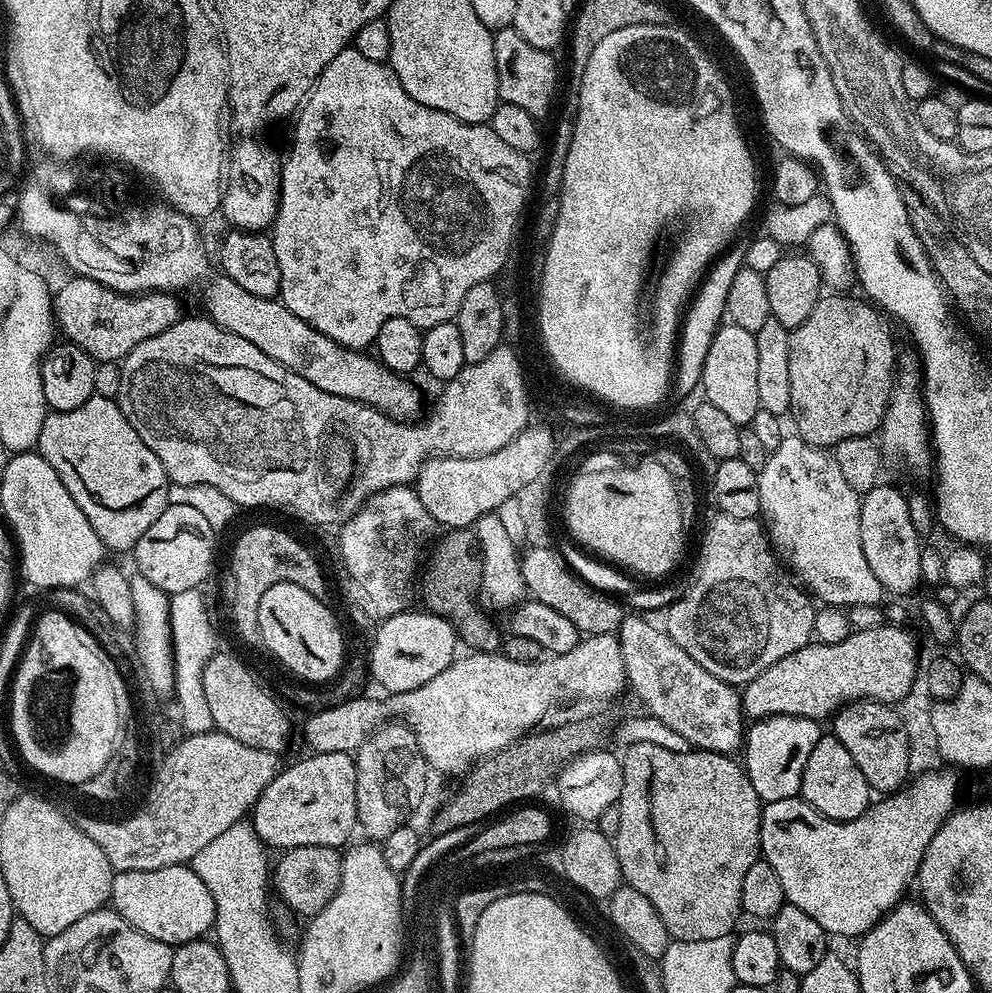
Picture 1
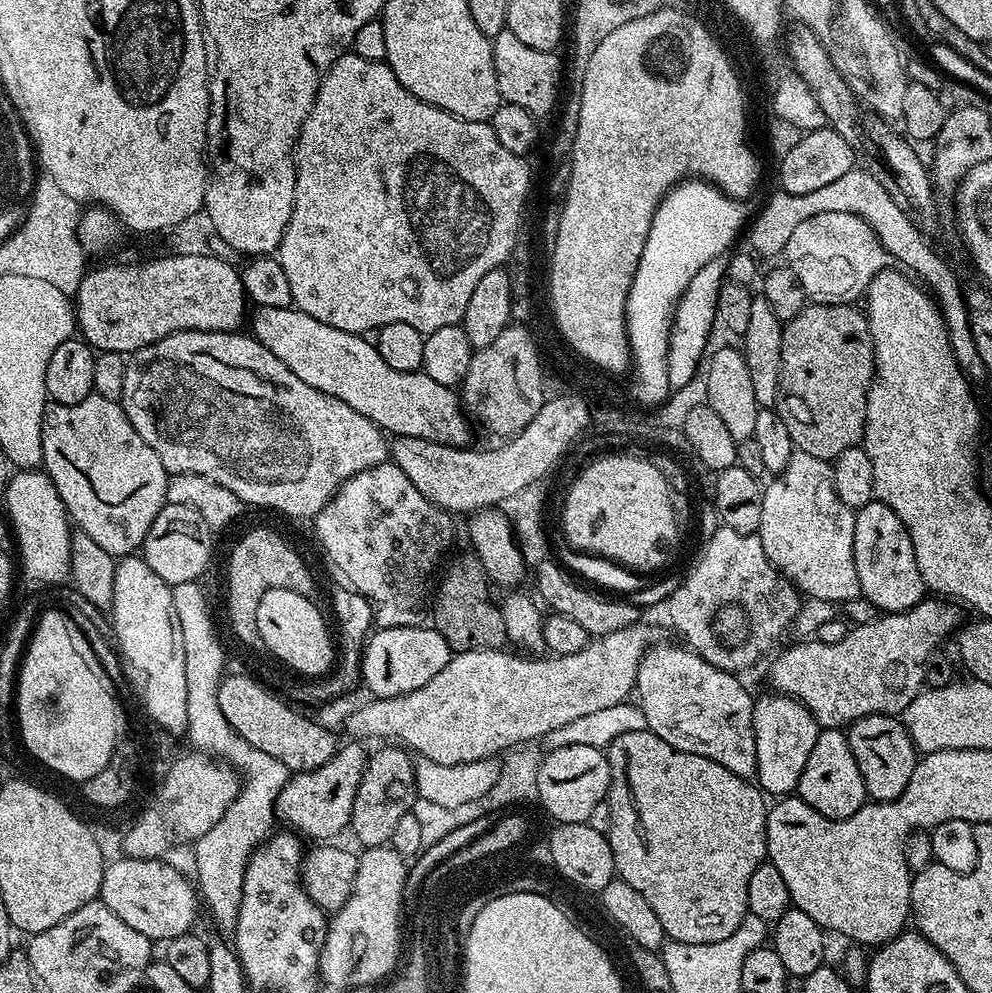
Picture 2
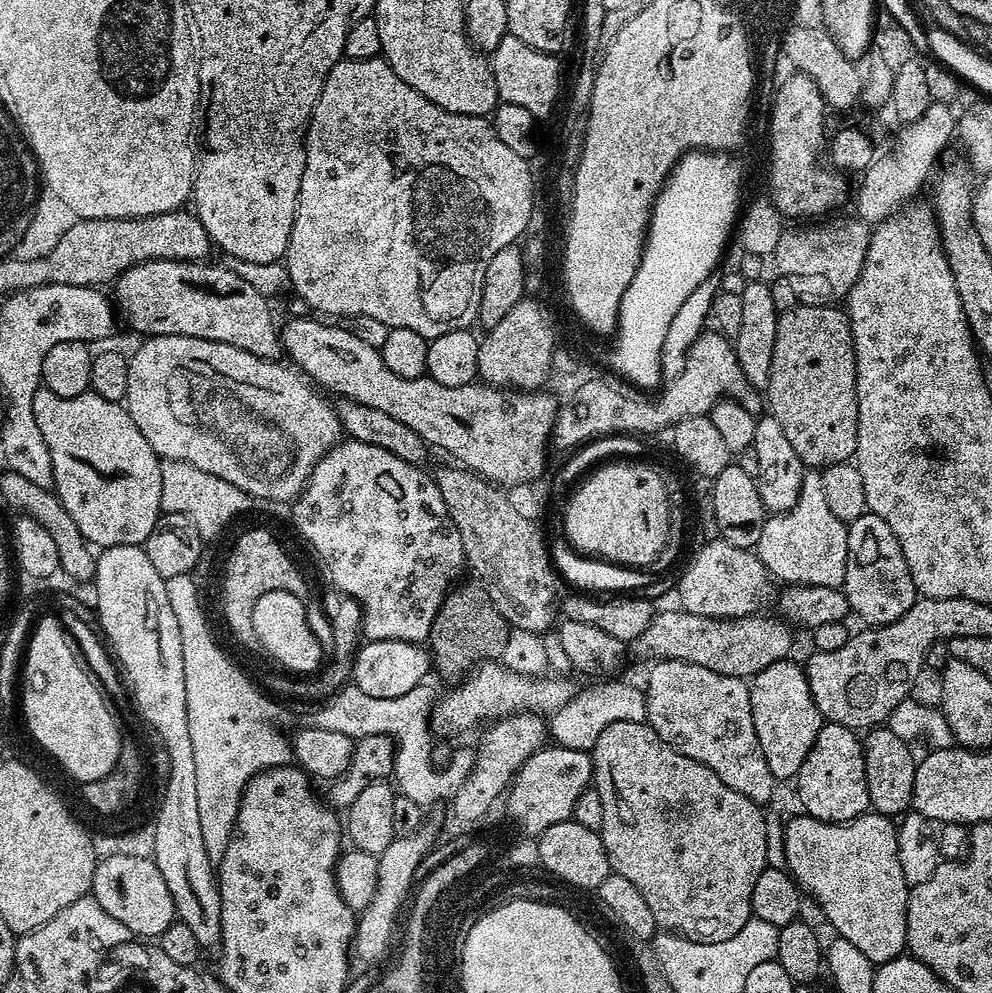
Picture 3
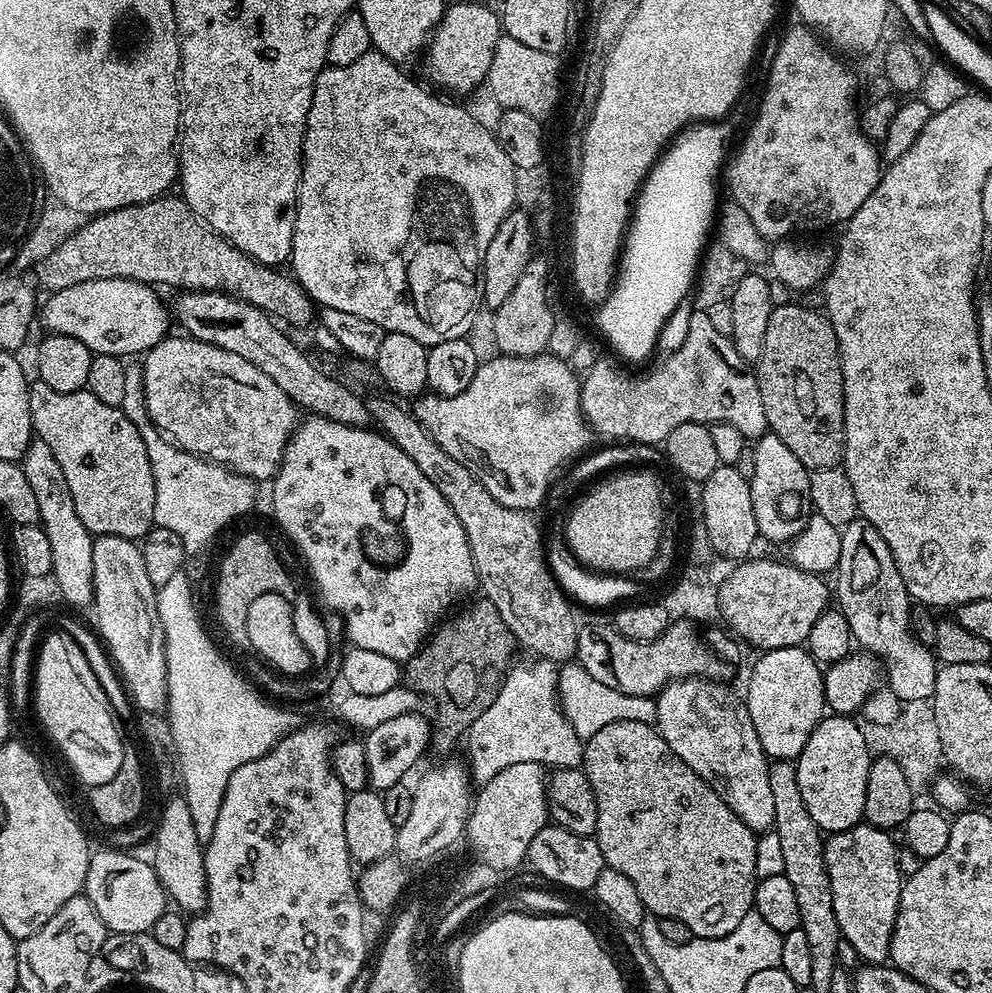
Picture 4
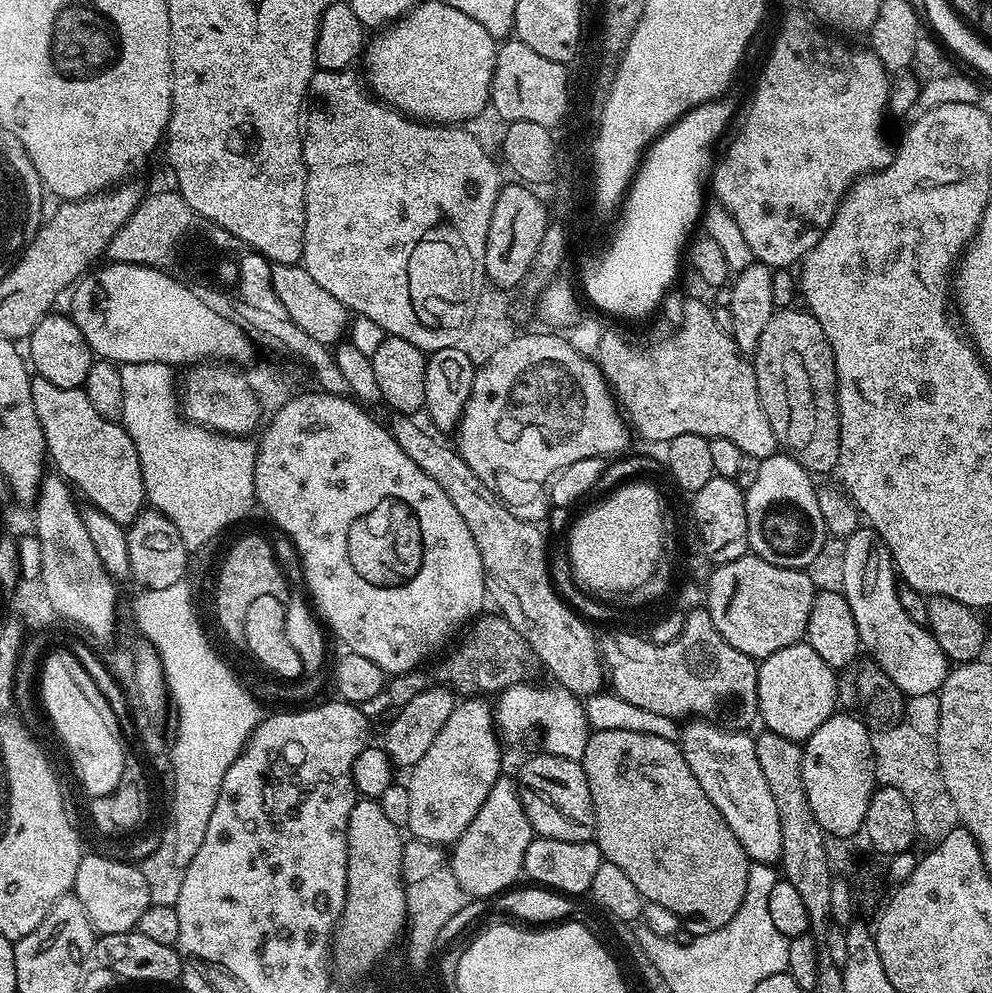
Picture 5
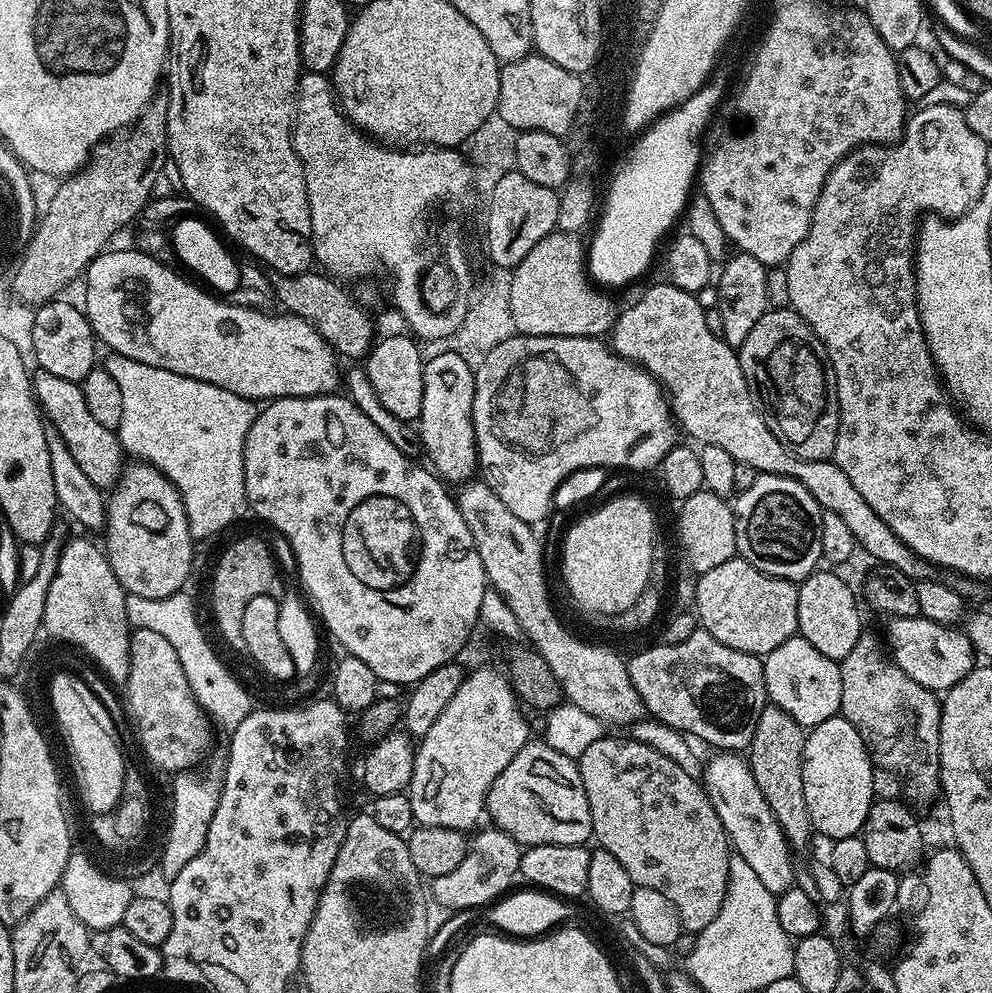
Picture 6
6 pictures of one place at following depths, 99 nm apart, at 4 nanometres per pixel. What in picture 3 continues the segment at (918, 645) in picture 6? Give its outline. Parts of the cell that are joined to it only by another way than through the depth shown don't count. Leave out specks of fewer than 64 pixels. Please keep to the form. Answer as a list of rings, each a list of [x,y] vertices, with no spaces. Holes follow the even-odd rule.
[[[869,511],[851,521],[847,527],[846,546],[849,550],[846,551],[842,589],[851,611],[860,615],[868,626],[889,624],[902,618],[902,614],[906,614],[906,610],[910,610],[912,603],[918,599],[918,593],[908,573],[902,546],[898,546],[898,538],[894,538],[894,530]]]

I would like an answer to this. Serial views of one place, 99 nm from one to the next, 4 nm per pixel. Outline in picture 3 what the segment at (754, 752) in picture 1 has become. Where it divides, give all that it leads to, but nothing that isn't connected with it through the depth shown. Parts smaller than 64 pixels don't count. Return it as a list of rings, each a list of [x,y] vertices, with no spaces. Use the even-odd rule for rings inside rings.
[[[787,658],[766,666],[751,677],[748,689],[754,729],[776,782],[791,781],[798,774],[802,762],[806,762],[806,754],[810,754],[810,746],[814,746],[814,738],[818,738],[822,723],[818,706],[810,694],[808,675],[793,660]]]

